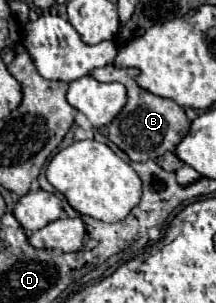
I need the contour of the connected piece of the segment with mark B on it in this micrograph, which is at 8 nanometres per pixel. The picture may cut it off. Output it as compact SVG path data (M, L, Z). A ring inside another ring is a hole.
M107 65L103 69L95 69L91 75L97 81L105 81L105 83L107 81L119 81L127 87L127 105L125 105L125 109L121 109L121 113L109 125L103 125L99 131L109 141L113 141L121 151L125 151L131 161L157 159L163 153L173 151L175 145L189 133L191 123L189 123L183 107L179 107L171 99L157 97L157 95L145 91L143 87L139 87L139 83L137 83L139 69L119 69L115 65Z

